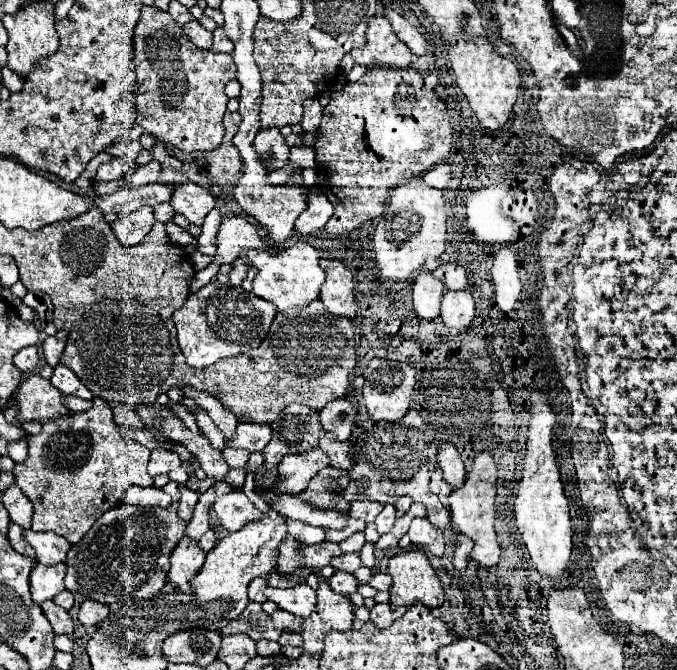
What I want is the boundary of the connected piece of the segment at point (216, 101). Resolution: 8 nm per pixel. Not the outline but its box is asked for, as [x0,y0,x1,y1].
[134,6,236,152]

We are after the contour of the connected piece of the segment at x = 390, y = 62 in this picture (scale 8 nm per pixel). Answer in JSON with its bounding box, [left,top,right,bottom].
[350,16,412,68]

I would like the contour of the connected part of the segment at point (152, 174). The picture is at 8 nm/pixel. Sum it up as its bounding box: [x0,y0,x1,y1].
[128,160,160,188]

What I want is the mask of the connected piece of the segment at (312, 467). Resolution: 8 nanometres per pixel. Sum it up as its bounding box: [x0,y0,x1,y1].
[272,448,330,496]

